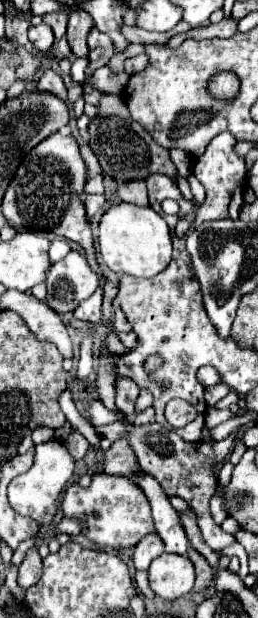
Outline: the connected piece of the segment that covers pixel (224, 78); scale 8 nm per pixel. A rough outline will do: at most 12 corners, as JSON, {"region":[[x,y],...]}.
{"region":[[216,72],[208,82],[214,100],[232,102],[240,94],[234,72]]}

